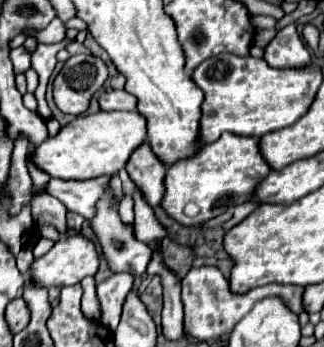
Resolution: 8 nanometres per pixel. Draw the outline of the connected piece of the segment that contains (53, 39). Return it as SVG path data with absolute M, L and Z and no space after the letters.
M54 18L44 30L24 30L24 34L36 38L38 44L56 44L56 42L62 42L66 38L64 32L66 32L66 26L58 18Z

